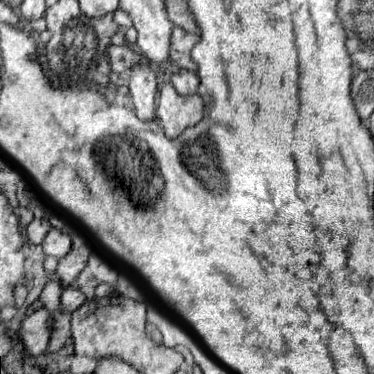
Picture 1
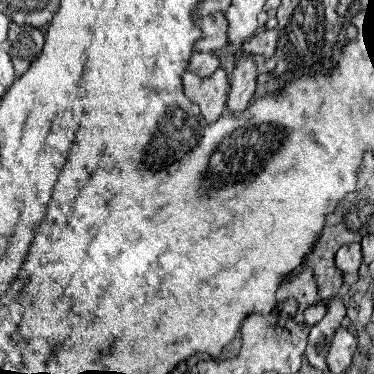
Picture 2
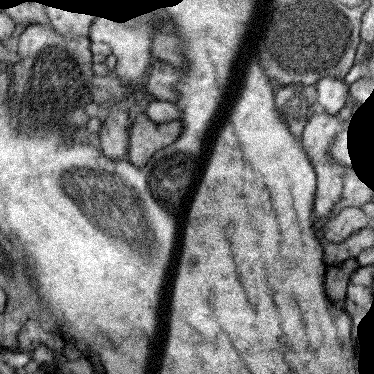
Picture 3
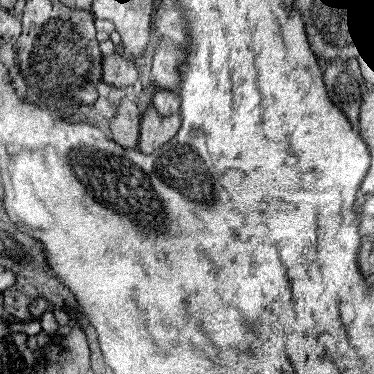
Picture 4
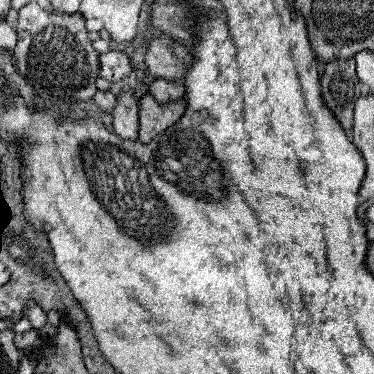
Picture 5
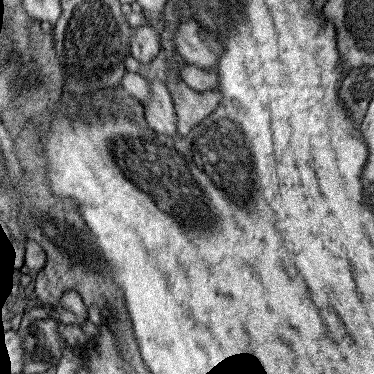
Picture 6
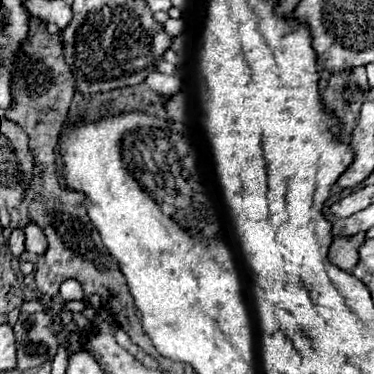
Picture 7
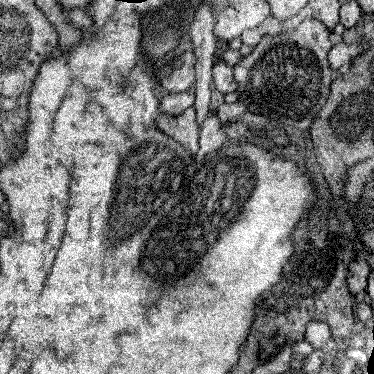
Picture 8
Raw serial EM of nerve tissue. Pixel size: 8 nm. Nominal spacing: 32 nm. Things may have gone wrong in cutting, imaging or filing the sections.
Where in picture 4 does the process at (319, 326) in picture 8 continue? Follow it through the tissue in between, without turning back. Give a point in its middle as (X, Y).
(48, 321)

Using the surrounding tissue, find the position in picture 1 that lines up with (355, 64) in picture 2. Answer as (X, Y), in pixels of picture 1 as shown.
(24, 88)

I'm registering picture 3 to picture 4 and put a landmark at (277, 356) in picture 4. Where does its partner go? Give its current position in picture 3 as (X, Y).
(238, 373)

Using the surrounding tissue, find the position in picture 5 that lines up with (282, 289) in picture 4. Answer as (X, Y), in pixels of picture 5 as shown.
(291, 284)

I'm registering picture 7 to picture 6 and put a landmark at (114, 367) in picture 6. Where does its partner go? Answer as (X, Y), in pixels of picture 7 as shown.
(113, 342)

